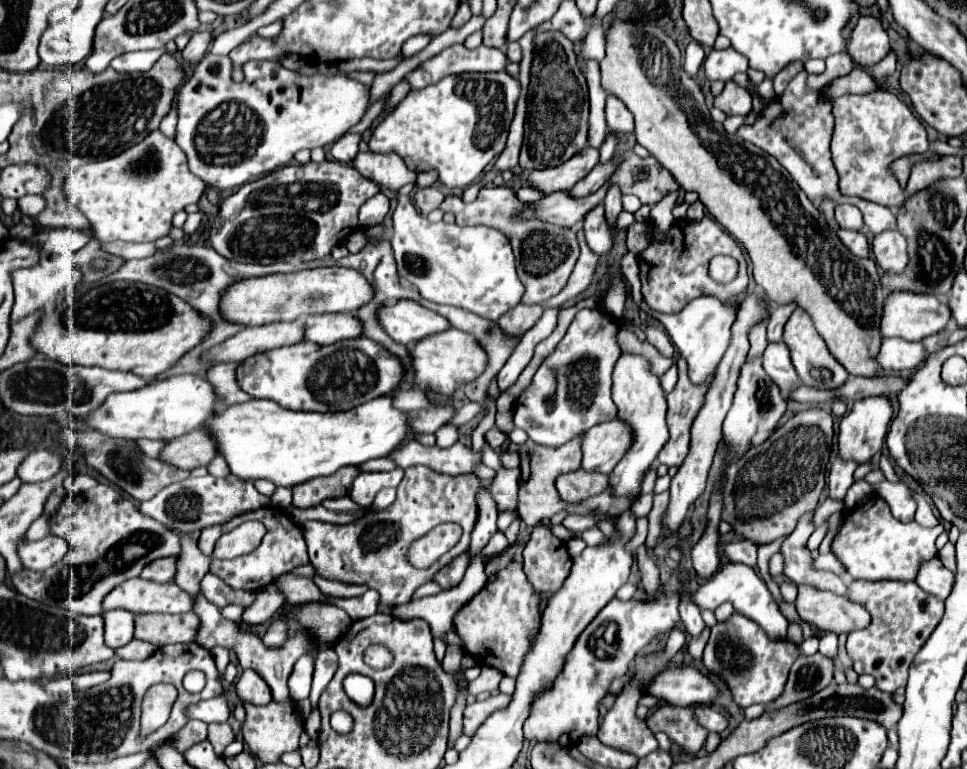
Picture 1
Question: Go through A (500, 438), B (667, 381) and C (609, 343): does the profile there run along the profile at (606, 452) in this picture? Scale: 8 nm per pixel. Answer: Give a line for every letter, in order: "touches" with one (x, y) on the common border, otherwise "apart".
A: apart
B: apart
C: touches (599, 423)

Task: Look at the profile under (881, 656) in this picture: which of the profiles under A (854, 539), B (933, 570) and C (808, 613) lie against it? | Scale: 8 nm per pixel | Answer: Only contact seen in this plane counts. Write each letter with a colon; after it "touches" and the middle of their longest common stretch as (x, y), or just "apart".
A: touches (881, 579)
B: touches (928, 592)
C: touches (866, 611)

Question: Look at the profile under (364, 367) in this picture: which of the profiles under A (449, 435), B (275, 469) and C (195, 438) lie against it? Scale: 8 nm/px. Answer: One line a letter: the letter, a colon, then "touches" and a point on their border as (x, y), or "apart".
A: apart
B: touches (319, 412)
C: apart

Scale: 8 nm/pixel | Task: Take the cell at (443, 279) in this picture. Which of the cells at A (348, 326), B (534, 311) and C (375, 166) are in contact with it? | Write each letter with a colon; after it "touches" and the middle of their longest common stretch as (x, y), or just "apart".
A: apart
B: touches (508, 312)
C: touches (406, 183)

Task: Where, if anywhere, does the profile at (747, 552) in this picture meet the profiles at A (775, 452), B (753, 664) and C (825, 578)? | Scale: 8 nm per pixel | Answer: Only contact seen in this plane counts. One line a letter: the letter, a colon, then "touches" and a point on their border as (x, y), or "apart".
A: touches (751, 541)
B: apart
C: apart

